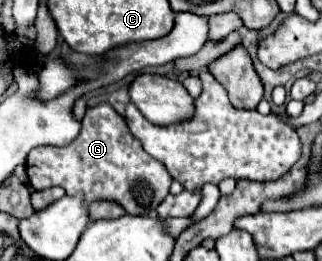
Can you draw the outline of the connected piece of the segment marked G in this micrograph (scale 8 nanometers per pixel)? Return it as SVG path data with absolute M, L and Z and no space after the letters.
M99 103L87 107L81 123L81 133L69 145L43 145L29 153L27 175L33 189L61 185L67 195L77 195L81 191L87 205L93 201L113 201L129 215L143 215L149 209L157 209L157 205L167 197L173 179L163 163L143 151L141 143L131 135L125 119L109 103Z

